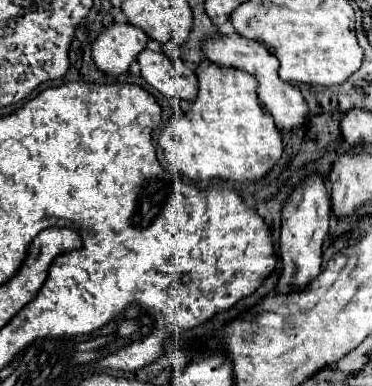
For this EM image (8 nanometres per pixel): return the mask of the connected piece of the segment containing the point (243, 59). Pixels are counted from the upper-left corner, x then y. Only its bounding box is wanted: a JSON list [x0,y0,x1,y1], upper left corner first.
[204,34,308,134]

